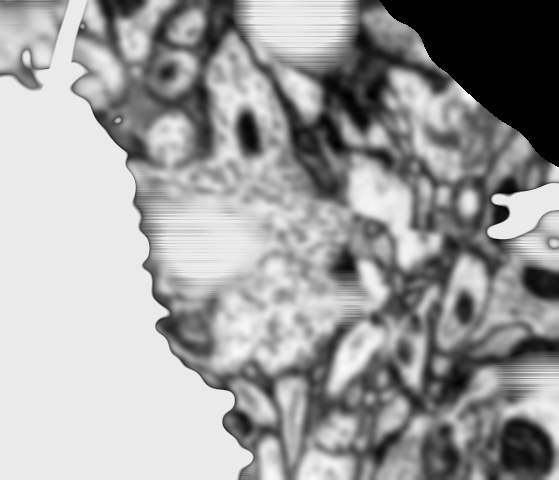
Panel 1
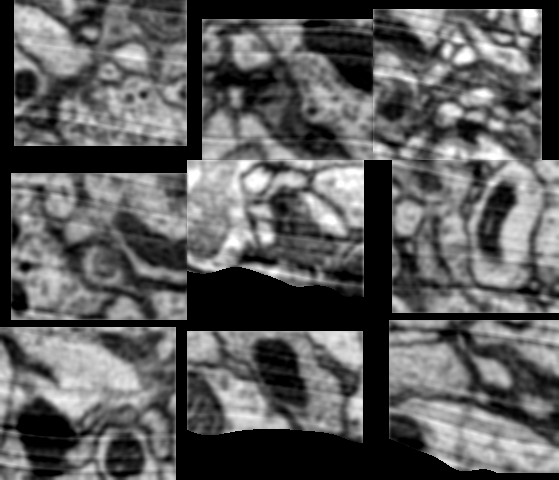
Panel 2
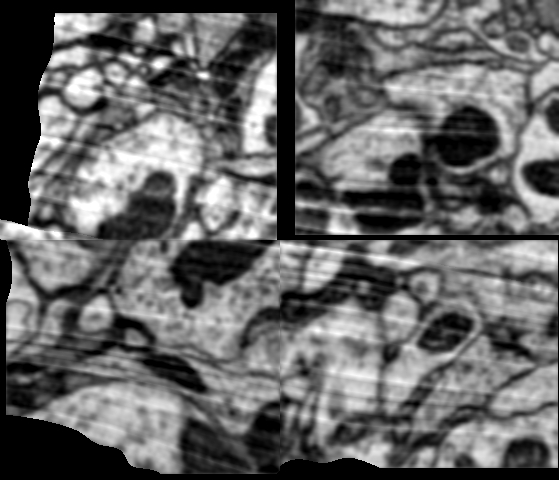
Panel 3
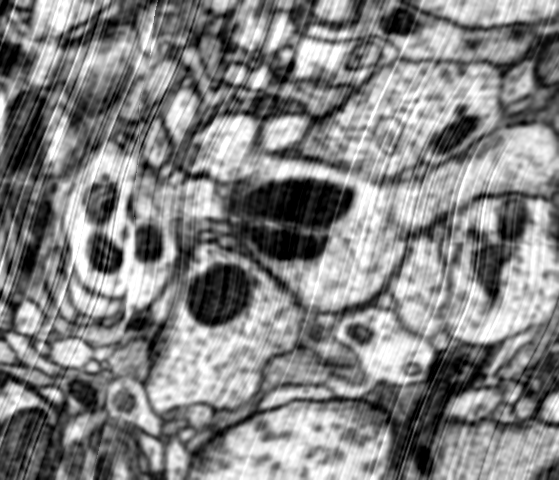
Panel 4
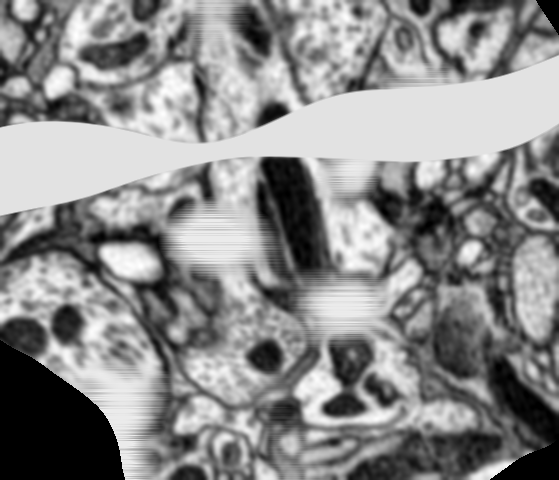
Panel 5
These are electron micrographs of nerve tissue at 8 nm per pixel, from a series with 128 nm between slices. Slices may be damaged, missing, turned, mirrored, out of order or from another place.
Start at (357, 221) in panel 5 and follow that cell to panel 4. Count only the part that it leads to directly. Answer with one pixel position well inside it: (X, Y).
(223, 148)

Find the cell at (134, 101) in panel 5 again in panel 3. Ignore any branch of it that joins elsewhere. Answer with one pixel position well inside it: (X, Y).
(216, 204)

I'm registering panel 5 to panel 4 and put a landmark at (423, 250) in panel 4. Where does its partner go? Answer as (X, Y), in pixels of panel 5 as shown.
(197, 81)

